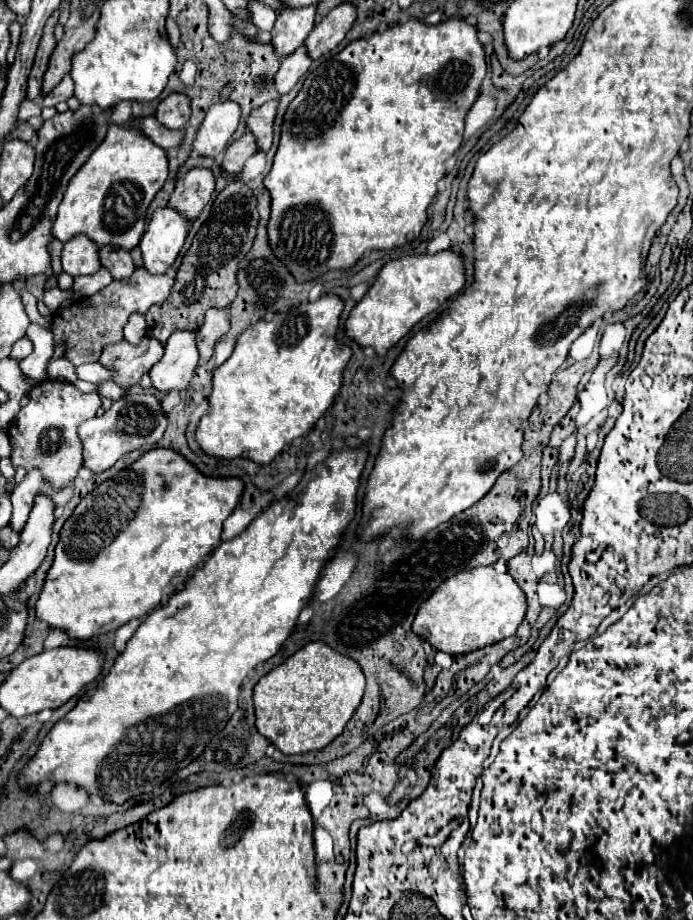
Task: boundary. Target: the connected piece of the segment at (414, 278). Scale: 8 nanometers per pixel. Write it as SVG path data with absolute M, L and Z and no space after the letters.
M453 250L437 254L413 254L387 262L377 274L371 290L357 302L347 318L345 334L355 338L361 346L373 346L379 356L397 344L421 318L441 308L451 296L465 286L463 256Z

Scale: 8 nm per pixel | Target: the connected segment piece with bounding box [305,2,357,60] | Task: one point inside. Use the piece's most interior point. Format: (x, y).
(327, 34)

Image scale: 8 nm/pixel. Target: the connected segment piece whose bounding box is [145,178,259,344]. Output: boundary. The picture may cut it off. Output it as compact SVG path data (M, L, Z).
M235 178L217 194L209 220L203 222L193 238L191 248L185 252L175 278L177 282L169 298L149 308L149 312L145 314L147 336L153 336L165 344L175 330L199 328L209 308L231 306L237 294L237 266L253 246L253 240L257 236L257 220L259 212L253 190L243 180Z

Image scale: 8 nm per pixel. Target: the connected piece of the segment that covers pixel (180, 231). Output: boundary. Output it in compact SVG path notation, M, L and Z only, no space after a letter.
M175 208L155 210L141 242L143 266L151 274L163 274L179 256L189 232L189 218L181 216Z

